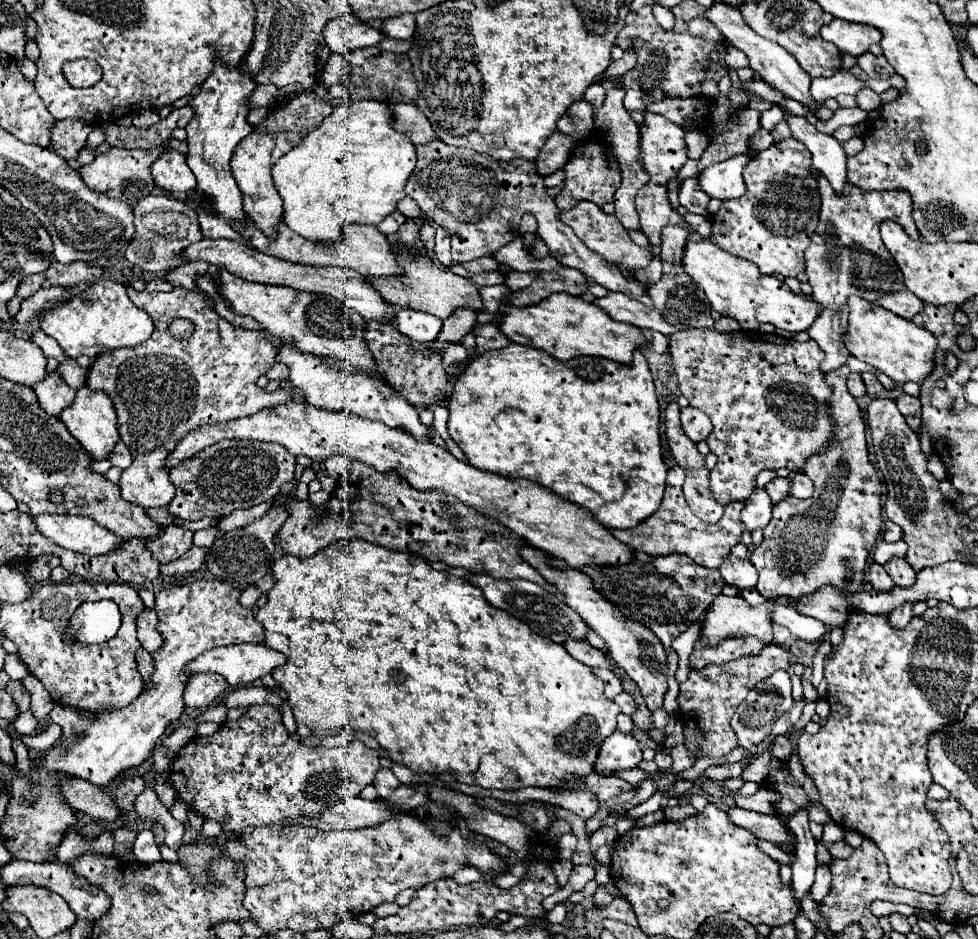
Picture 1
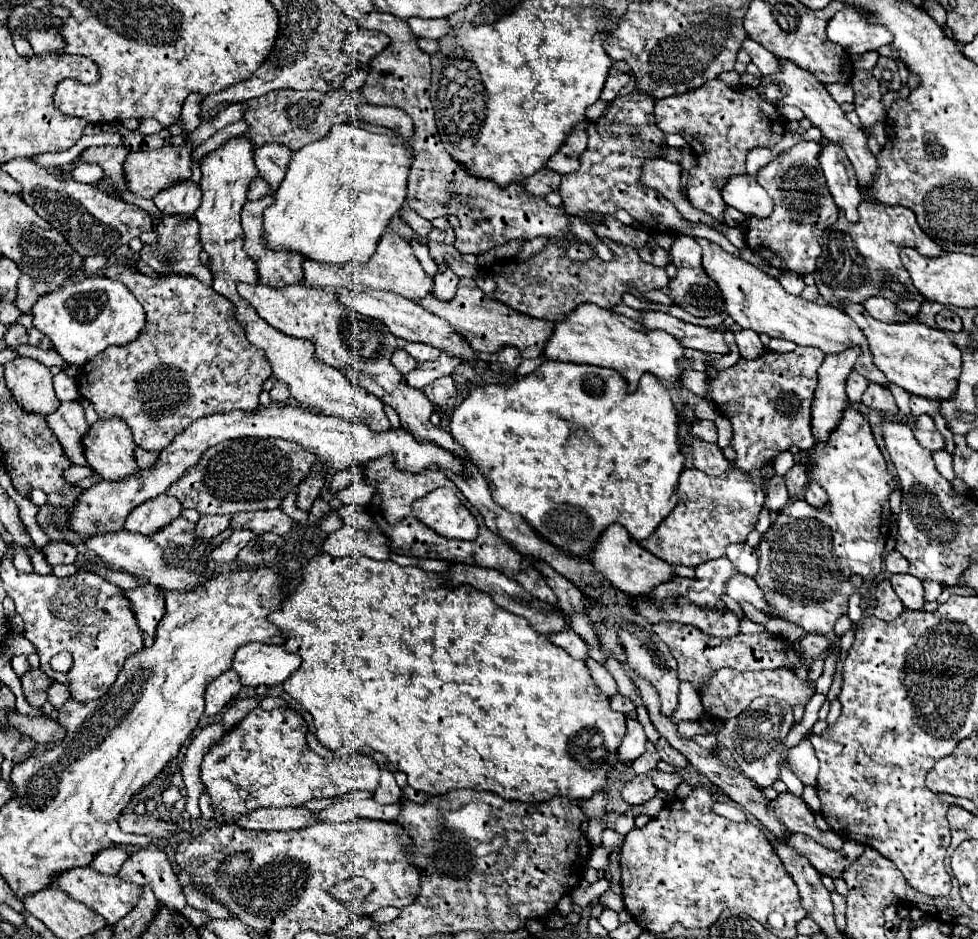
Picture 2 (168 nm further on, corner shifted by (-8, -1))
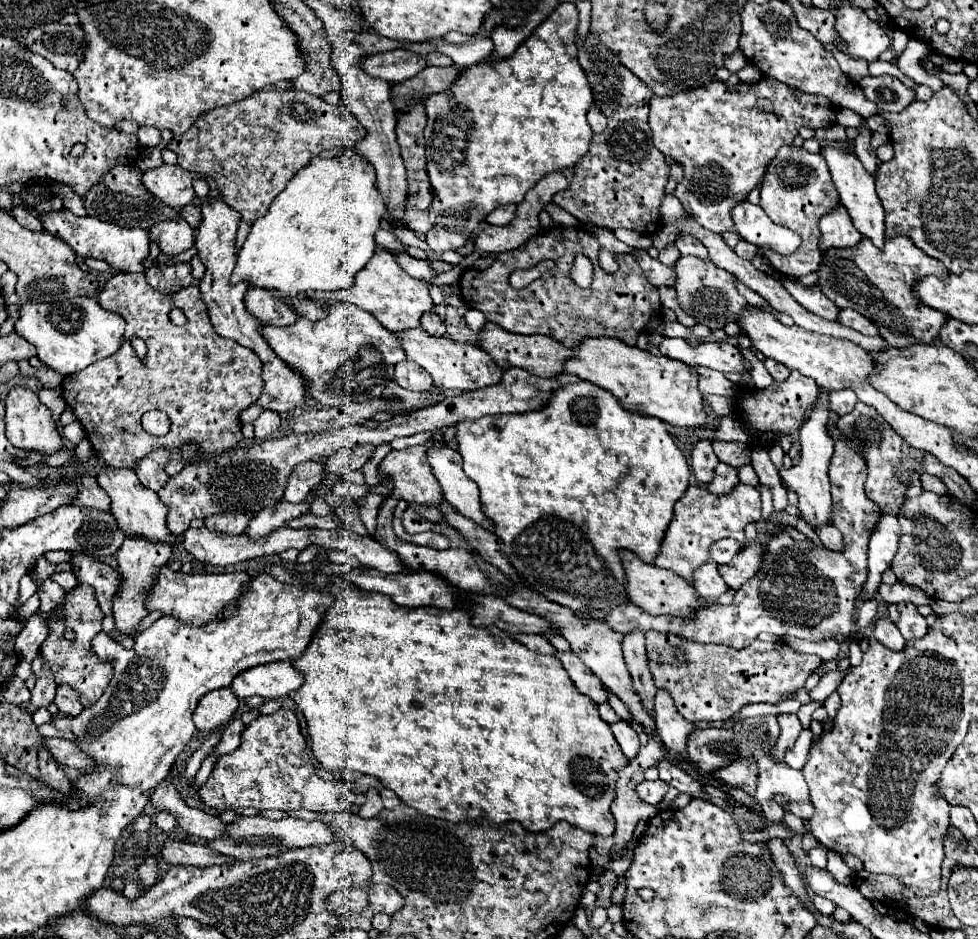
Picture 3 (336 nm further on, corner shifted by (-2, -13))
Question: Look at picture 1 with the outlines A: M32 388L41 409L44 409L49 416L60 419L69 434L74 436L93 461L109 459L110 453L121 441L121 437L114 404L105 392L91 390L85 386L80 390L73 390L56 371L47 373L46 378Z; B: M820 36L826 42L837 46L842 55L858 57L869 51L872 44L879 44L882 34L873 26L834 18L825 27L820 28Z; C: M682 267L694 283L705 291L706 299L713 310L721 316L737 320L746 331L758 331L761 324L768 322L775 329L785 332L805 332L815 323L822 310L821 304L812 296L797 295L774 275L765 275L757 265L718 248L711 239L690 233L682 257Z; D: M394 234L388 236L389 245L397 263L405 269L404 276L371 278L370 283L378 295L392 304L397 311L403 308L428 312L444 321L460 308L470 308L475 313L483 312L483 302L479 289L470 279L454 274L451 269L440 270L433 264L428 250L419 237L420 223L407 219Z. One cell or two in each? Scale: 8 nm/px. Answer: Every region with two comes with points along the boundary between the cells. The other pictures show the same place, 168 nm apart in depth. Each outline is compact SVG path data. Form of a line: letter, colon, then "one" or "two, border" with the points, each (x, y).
A: two, border (76, 390), (72, 402), (59, 414), (60, 418)
B: one
C: one
D: one

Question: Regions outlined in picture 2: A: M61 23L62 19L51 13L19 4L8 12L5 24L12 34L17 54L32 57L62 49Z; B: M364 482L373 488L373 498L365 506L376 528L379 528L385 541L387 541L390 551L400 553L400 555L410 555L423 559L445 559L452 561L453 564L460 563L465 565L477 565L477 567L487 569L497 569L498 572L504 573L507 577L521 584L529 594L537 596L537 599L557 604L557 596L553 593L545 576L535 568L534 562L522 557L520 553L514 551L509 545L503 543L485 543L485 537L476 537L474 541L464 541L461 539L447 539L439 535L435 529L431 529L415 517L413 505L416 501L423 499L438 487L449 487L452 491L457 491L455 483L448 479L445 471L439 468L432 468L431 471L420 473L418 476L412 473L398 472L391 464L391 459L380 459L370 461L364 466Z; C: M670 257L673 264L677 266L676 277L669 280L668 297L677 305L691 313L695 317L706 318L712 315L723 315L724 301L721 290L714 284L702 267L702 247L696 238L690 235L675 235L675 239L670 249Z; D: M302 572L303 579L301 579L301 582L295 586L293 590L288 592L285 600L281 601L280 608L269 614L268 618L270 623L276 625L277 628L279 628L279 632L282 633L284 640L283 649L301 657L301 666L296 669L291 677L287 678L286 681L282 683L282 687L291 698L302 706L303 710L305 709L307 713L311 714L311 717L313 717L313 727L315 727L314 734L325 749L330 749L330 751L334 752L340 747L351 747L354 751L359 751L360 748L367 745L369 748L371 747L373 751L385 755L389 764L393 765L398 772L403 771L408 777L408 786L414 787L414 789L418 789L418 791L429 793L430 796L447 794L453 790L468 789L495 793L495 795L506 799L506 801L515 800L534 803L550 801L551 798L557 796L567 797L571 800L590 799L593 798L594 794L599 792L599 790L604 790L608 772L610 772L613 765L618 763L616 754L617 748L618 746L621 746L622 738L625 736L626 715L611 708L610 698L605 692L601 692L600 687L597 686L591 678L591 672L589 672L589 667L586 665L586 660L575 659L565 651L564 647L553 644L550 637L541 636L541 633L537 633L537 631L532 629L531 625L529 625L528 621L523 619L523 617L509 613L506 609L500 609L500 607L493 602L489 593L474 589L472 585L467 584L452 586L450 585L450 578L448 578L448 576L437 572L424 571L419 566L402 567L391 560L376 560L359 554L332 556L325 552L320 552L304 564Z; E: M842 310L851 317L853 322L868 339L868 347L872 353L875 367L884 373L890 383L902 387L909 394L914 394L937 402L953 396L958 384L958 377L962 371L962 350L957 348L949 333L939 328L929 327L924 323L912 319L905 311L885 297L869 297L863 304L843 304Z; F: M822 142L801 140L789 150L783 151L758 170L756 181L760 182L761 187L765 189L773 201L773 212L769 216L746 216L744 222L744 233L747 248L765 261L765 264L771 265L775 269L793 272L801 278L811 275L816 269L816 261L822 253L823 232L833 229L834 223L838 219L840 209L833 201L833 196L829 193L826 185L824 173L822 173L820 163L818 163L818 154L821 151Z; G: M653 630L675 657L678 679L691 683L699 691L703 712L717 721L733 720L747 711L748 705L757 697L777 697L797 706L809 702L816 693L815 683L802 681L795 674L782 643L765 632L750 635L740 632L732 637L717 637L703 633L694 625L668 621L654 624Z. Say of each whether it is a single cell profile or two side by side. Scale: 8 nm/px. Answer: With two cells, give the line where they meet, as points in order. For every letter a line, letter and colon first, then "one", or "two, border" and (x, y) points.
A: two, border (11, 33), (15, 32), (22, 36), (35, 53)
B: one
C: one
D: one
E: two, border (863, 304), (878, 320), (887, 322), (912, 320)
F: one
G: two, border (793, 668), (778, 666), (738, 670), (721, 667), (699, 690)

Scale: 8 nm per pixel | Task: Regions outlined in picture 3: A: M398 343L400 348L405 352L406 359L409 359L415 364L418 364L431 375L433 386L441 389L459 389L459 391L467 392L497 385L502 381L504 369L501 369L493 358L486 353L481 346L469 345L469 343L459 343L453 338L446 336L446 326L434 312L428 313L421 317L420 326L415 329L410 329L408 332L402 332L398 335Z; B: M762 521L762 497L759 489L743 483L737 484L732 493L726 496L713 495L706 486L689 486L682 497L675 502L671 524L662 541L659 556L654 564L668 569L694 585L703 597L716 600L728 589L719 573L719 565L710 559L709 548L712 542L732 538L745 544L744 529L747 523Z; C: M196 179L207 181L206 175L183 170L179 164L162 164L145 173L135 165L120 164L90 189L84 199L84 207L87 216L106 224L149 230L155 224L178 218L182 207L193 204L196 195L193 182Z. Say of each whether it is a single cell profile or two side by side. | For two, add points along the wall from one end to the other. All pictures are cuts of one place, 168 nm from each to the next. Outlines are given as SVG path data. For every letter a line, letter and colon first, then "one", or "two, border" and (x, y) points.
A: two, border (420, 325), (431, 336), (445, 336)
B: two, border (709, 559), (691, 574), (691, 580), (694, 584)
C: two, border (144, 173), (141, 176), (141, 181), (145, 187), (156, 197), (179, 210)

